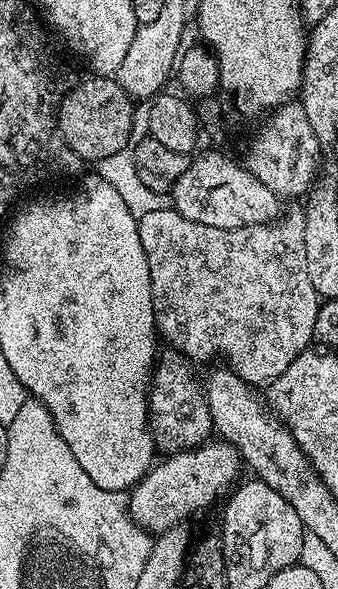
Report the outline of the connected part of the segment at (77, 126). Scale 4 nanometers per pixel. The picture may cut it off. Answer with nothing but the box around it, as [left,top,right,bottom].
[59,76,136,164]

